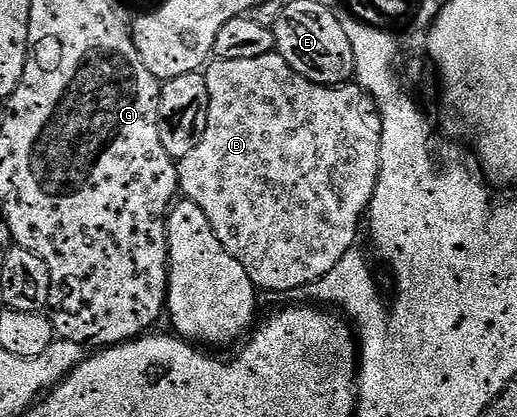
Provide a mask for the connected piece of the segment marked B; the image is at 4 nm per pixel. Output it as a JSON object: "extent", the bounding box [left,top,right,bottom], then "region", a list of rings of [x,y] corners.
{"extent":[177,53,382,292],"region":[[[271,53],[264,57],[251,57],[244,61],[224,61],[214,59],[205,68],[208,81],[208,129],[204,133],[202,143],[188,153],[177,164],[178,185],[181,194],[207,215],[216,237],[220,237],[220,245],[244,265],[244,273],[252,277],[254,286],[259,292],[294,291],[297,287],[309,288],[317,279],[323,279],[336,266],[336,261],[344,257],[344,253],[355,250],[358,239],[358,226],[363,226],[364,216],[370,210],[370,202],[376,189],[376,181],[380,173],[380,141],[382,140],[382,115],[378,112],[378,104],[373,95],[364,88],[347,81],[341,85],[327,85],[308,81],[284,57]]]}

